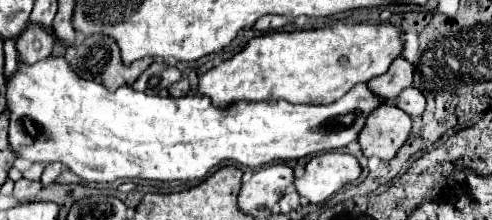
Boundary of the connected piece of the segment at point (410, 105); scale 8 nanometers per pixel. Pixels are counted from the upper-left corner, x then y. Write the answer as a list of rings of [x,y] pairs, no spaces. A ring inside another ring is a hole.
[[[405,88],[399,96],[397,96],[397,102],[395,102],[401,110],[405,110],[411,118],[419,116],[423,110],[425,110],[425,94],[419,90],[419,88]]]

